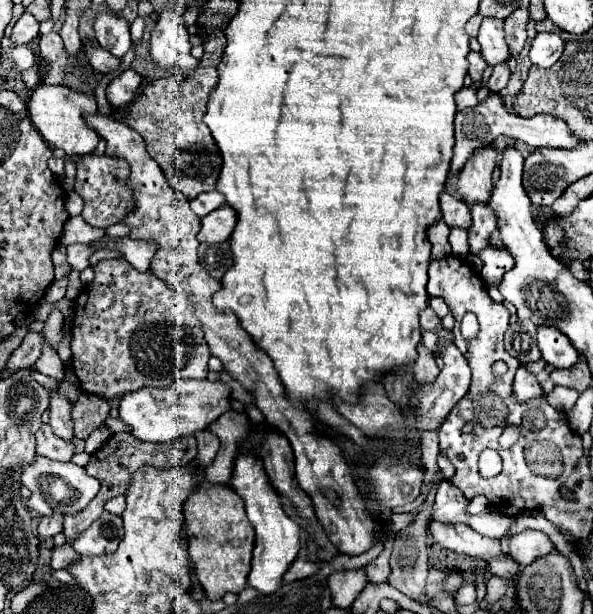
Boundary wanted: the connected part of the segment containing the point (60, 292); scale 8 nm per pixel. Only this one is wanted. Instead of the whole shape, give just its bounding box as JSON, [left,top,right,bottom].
[44,280,68,302]

